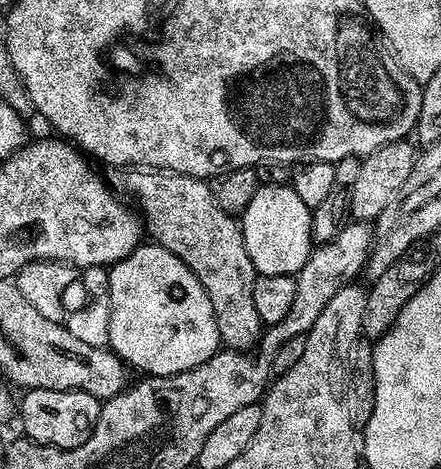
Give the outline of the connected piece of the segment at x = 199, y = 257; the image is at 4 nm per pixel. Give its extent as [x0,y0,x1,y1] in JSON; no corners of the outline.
[106,168,262,352]

